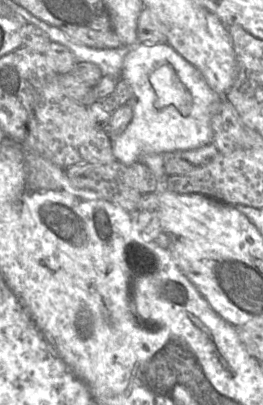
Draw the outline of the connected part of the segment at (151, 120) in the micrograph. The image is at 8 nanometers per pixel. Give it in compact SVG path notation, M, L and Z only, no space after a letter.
M167 42L161 44L142 44L137 43L135 46L125 46L131 47L126 54L123 61L123 70L121 78L125 79L131 86L133 90L133 97L129 101L129 104L133 108L133 118L129 123L127 128L118 135L112 135L111 144L112 144L112 152L116 159L116 161L123 163L125 165L131 165L135 162L141 162L141 159L145 155L149 154L165 154L171 153L175 151L184 151L184 150L192 150L197 149L202 146L205 146L211 142L213 142L213 131L211 127L211 117L216 108L221 102L221 99L224 95L220 95L215 92L206 82L202 73L191 63L189 63L184 57L182 57L173 47L171 47Z

